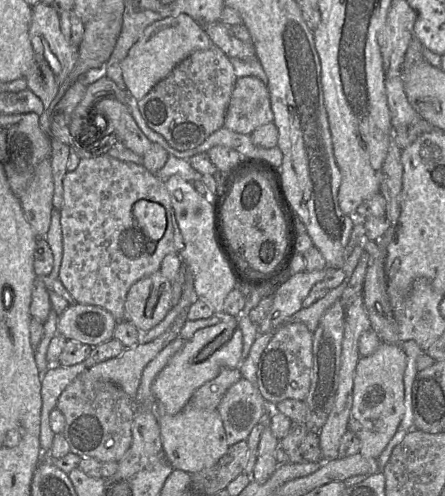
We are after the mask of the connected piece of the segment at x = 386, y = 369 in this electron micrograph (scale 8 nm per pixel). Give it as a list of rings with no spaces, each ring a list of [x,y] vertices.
[[[382,342],[370,356],[361,357],[357,363],[353,403],[348,421],[350,429],[361,442],[360,454],[378,459],[393,438],[405,413],[404,373],[407,355],[397,344]]]

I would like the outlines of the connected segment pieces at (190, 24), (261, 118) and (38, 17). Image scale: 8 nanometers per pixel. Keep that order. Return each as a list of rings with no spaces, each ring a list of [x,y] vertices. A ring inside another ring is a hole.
[[[180,14],[156,24],[147,32],[125,64],[124,73],[129,91],[138,101],[143,99],[193,52],[209,49],[213,45],[203,26],[187,14]]]
[[[254,76],[238,78],[226,111],[224,127],[250,135],[273,120],[268,86]]]
[[[39,2],[32,7],[29,38],[36,56],[43,56],[51,73],[65,82],[76,64],[77,50],[61,32],[60,15],[52,5]]]

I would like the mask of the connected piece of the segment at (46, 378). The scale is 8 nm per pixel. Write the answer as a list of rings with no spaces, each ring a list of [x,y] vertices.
[[[85,361],[69,367],[51,365],[43,374],[41,381],[41,420],[40,420],[40,446],[43,453],[49,453],[54,433],[50,426],[50,414],[56,408],[58,398],[65,388],[88,367]]]

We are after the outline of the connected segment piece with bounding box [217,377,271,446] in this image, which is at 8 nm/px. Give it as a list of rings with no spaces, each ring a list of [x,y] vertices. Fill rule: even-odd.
[[[241,378],[224,394],[218,405],[228,446],[247,441],[254,426],[268,416],[271,407],[262,398],[256,384]]]

